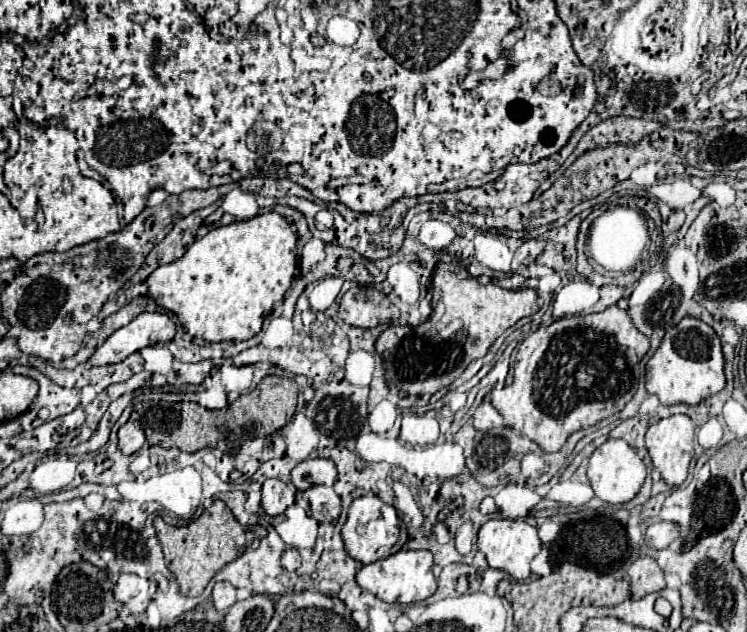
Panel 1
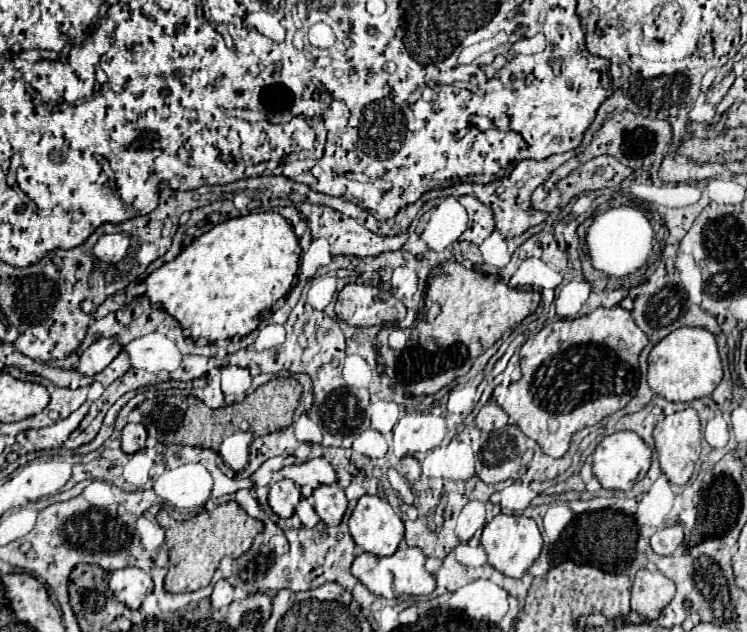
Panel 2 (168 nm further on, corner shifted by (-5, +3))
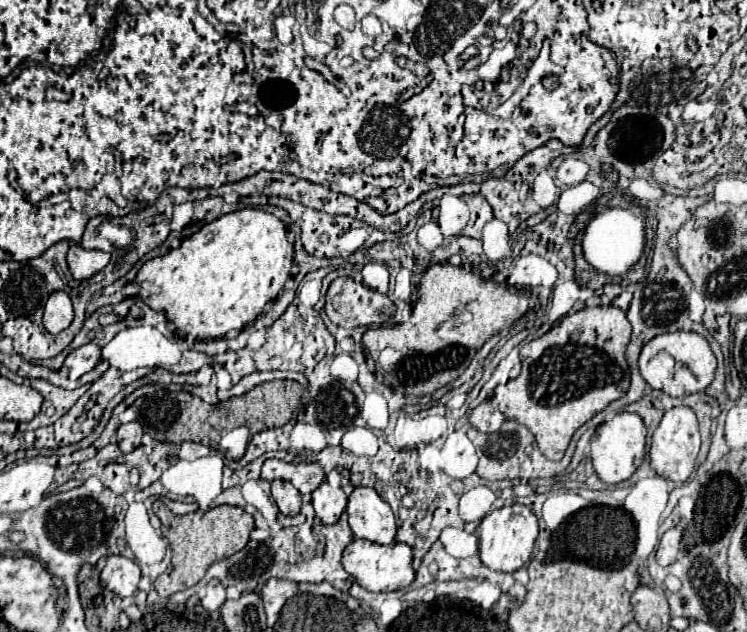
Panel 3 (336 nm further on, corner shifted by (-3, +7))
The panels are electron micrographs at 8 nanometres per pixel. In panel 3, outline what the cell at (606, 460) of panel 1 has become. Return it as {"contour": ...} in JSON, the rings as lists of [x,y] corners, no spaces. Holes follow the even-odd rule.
{"contour":[[[619,413],[619,415],[615,415],[615,419],[611,423],[597,427],[597,431],[591,439],[591,459],[593,459],[595,473],[599,475],[599,479],[603,483],[617,485],[621,481],[627,481],[645,459],[643,419],[635,413]]]}

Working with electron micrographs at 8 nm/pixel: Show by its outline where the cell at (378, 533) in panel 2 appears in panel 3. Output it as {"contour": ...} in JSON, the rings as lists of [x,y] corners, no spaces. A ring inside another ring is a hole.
{"contour":[[[355,487],[347,503],[349,525],[357,539],[367,539],[379,545],[391,545],[397,533],[397,521],[387,501],[375,489]]]}

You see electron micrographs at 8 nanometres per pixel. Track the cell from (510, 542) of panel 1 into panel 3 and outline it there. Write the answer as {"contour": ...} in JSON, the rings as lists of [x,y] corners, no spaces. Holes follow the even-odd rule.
{"contour":[[[513,503],[513,505],[505,505],[501,509],[495,509],[493,513],[489,513],[479,529],[479,557],[483,561],[483,565],[487,565],[493,571],[503,571],[503,573],[513,573],[517,569],[521,569],[531,553],[533,553],[533,545],[539,533],[539,525],[537,525],[537,517],[533,515],[533,511],[525,505]]]}

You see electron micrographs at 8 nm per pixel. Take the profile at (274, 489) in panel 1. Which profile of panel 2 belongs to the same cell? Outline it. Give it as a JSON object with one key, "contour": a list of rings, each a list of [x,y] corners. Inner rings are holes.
{"contour":[[[281,479],[281,481],[271,485],[269,505],[279,517],[283,517],[283,519],[291,517],[299,499],[301,499],[301,493],[291,479]]]}

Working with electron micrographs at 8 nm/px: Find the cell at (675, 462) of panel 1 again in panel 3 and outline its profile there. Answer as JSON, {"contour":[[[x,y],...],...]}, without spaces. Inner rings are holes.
{"contour":[[[673,407],[669,411],[665,411],[659,427],[655,429],[653,437],[651,437],[651,449],[649,449],[649,459],[651,459],[651,467],[655,469],[657,475],[673,481],[673,483],[683,483],[687,481],[687,477],[693,473],[695,467],[695,459],[699,453],[699,423],[697,417],[693,413],[691,407]]]}

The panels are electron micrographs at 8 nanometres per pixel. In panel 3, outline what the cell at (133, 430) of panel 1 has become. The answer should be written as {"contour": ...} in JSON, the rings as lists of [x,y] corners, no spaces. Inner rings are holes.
{"contour":[[[131,421],[131,423],[125,423],[117,429],[117,445],[123,453],[129,453],[133,451],[135,447],[141,445],[141,435],[143,435],[143,429],[137,421]]]}

